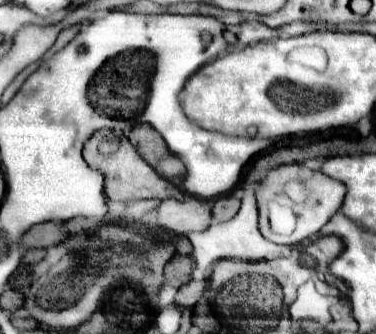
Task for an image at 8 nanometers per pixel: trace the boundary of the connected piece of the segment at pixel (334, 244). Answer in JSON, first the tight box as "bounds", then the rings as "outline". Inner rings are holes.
{"bounds":[314,236,342,270],"outline":[[[324,236],[314,244],[314,258],[320,260],[320,268],[326,270],[326,266],[342,252],[342,240],[338,236]]]}

